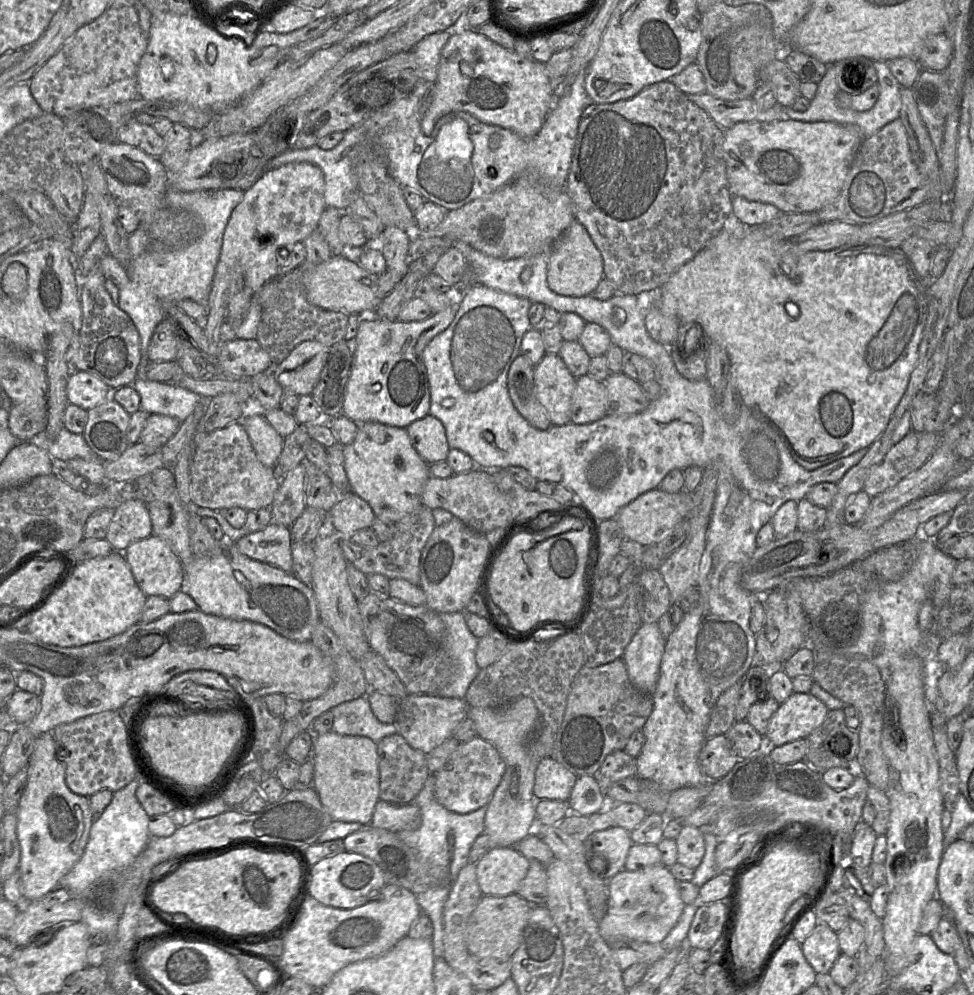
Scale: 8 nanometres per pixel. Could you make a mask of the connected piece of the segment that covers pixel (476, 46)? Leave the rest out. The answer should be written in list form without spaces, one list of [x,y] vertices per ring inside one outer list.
[[[462,26],[452,31],[442,49],[437,79],[421,130],[431,135],[436,123],[450,113],[467,112],[482,122],[515,132],[522,138],[535,136],[554,104],[554,90],[545,64],[520,57],[482,35]]]

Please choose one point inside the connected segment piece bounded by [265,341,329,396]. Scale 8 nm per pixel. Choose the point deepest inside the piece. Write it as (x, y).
(299, 373)

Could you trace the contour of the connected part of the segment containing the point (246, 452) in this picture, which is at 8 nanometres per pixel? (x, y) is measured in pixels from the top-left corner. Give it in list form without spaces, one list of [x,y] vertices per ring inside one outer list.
[[[240,422],[211,432],[196,446],[190,479],[193,506],[216,511],[233,507],[246,511],[270,508],[281,480],[275,469],[264,466],[258,460]]]

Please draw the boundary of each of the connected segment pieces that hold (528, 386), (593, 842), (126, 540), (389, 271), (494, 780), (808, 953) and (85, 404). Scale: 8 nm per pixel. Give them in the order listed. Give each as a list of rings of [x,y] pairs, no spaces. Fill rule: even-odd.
[[[517,356],[508,371],[508,392],[514,407],[531,426],[547,430],[552,423],[536,396],[534,368],[527,356]]]
[[[620,826],[596,831],[583,841],[586,861],[593,874],[609,881],[625,866],[632,845],[630,833]]]
[[[127,500],[114,510],[105,539],[113,551],[123,552],[133,542],[152,534],[147,504],[140,500]]]
[[[385,226],[382,232],[381,253],[386,261],[385,271],[379,275],[377,297],[383,300],[406,275],[410,265],[409,234],[395,226]]]
[[[476,736],[461,743],[441,770],[435,774],[435,797],[443,807],[452,812],[471,813],[487,806],[505,770],[506,765],[497,749],[490,742]]]
[[[819,921],[801,947],[806,960],[816,973],[829,973],[841,954],[838,934]]]
[[[77,369],[71,372],[66,389],[69,404],[86,411],[103,403],[113,393],[112,389],[98,377]]]

